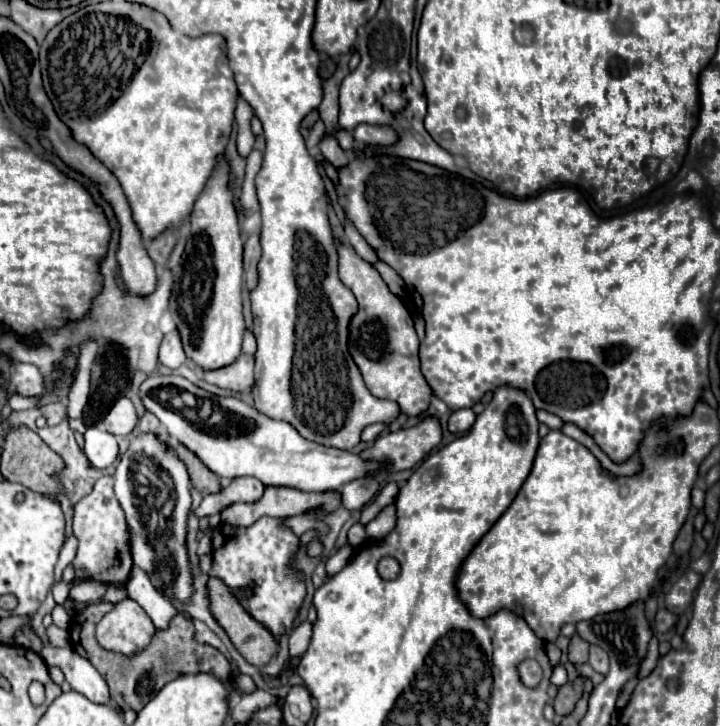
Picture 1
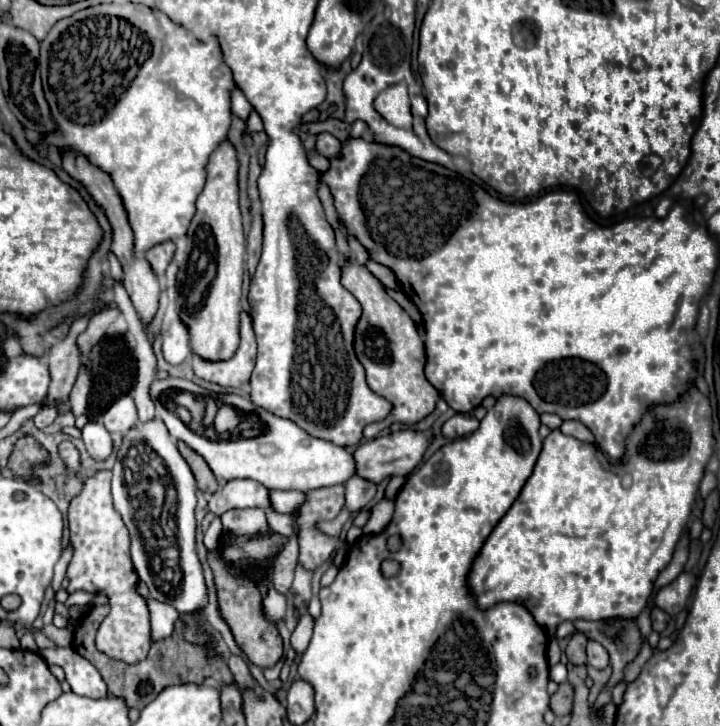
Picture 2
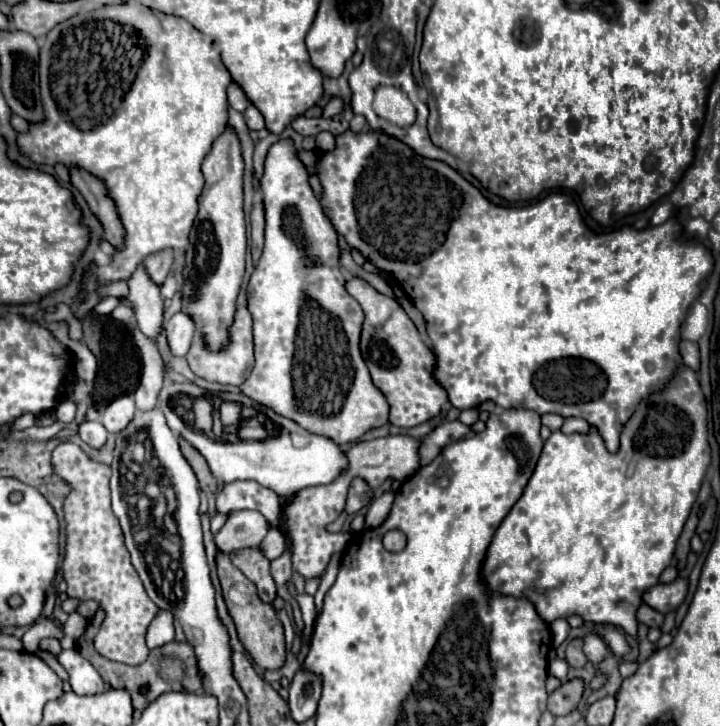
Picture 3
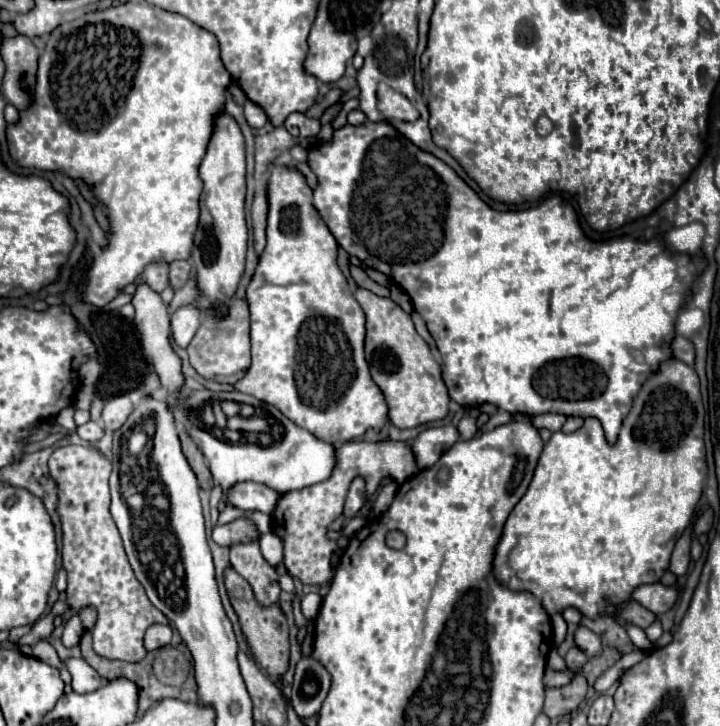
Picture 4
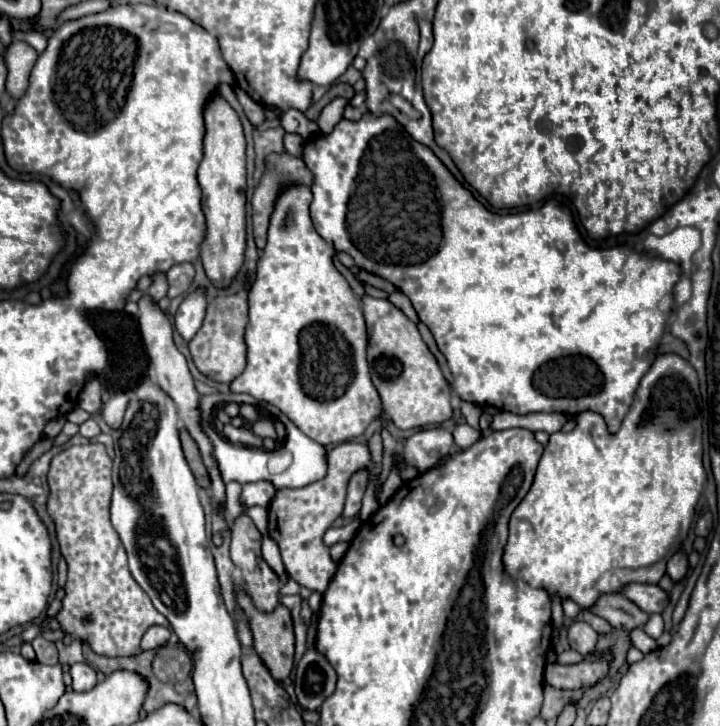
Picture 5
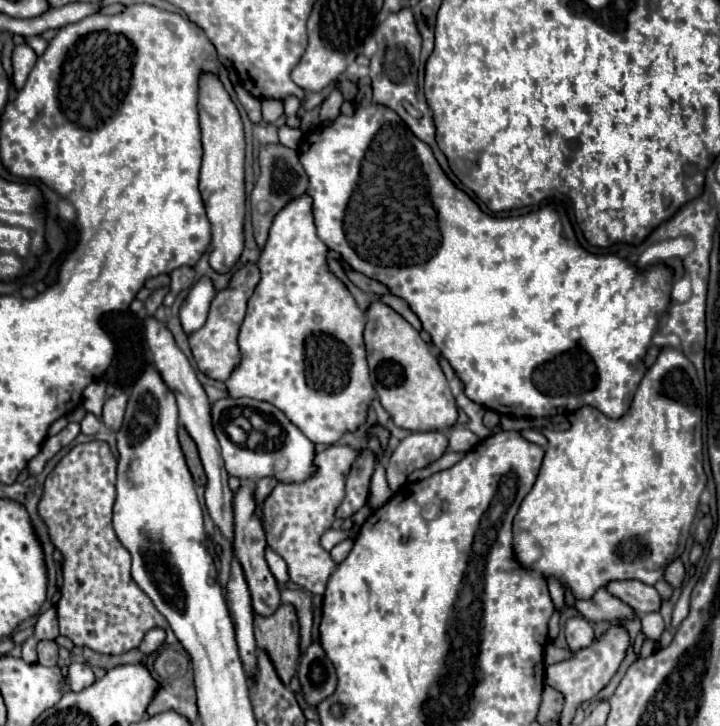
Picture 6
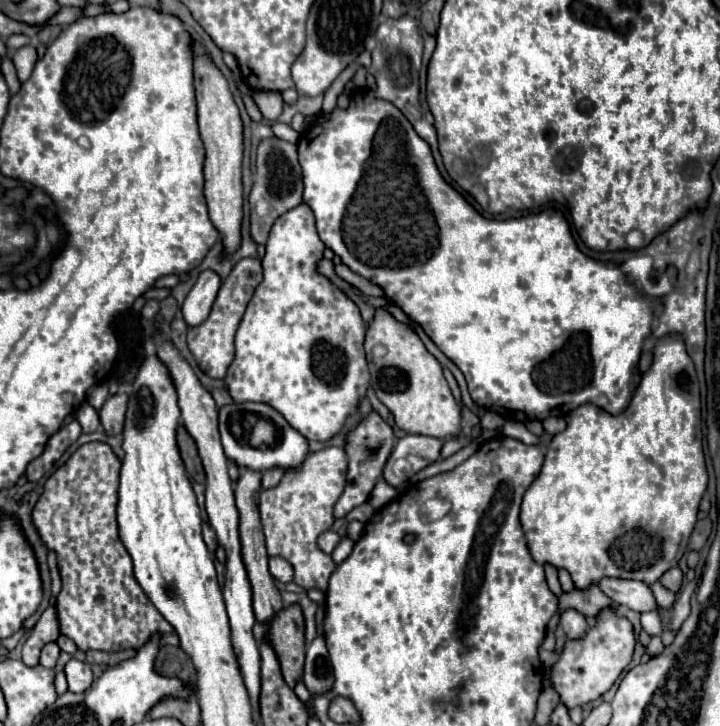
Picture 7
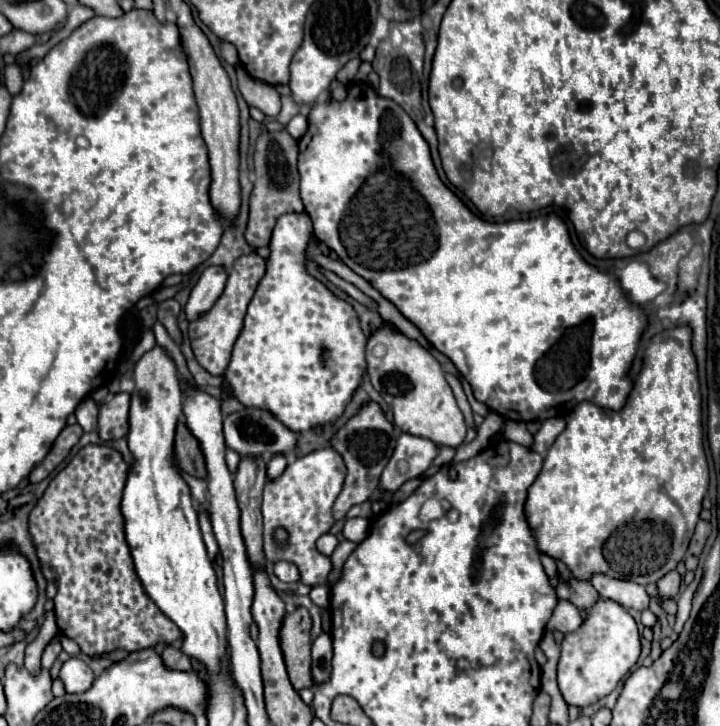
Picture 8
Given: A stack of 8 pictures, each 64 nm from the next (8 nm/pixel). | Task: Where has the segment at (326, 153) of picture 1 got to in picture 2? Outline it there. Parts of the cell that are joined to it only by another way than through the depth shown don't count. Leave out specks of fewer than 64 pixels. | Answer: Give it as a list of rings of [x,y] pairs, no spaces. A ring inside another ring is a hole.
[[[322,132],[316,136],[316,150],[326,156],[326,158],[334,158],[340,154],[340,140],[336,140],[332,134],[328,132]]]

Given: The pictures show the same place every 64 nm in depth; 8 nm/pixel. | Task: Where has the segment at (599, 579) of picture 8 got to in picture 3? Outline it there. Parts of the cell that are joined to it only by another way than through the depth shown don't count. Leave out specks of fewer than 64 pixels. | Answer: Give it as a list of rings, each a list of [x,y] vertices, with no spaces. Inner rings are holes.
[[[678,578],[670,584],[656,584],[652,588],[648,588],[648,592],[644,592],[644,604],[648,604],[650,608],[666,614],[672,612],[680,606],[680,602],[686,596],[686,580]]]

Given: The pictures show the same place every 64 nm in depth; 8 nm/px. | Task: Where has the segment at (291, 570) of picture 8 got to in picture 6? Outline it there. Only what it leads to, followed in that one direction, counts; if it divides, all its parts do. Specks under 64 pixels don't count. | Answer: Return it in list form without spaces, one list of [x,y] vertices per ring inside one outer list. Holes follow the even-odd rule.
[[[266,548],[266,562],[268,562],[268,566],[270,566],[270,572],[274,574],[274,578],[276,578],[280,584],[286,584],[286,582],[290,580],[290,576],[288,576],[288,566],[286,566],[284,560],[282,560],[276,552],[272,552],[270,548]]]

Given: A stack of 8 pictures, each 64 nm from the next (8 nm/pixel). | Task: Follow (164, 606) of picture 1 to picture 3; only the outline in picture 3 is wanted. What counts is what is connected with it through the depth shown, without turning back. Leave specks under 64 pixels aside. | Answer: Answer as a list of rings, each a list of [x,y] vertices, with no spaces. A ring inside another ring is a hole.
[[[164,610],[158,612],[158,616],[148,626],[148,634],[146,634],[146,644],[150,650],[174,640],[174,624],[172,622],[174,620],[172,620],[170,612],[164,612]]]

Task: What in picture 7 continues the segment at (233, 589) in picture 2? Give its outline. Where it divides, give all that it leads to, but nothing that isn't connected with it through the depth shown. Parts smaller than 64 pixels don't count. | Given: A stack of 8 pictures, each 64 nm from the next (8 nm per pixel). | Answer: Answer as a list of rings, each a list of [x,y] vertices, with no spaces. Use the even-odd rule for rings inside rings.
[[[292,604],[288,610],[284,608],[274,616],[270,626],[256,622],[253,626],[253,635],[258,642],[268,636],[272,642],[282,674],[290,688],[294,688],[304,676],[304,652],[306,652],[306,626],[304,614],[298,604]]]

